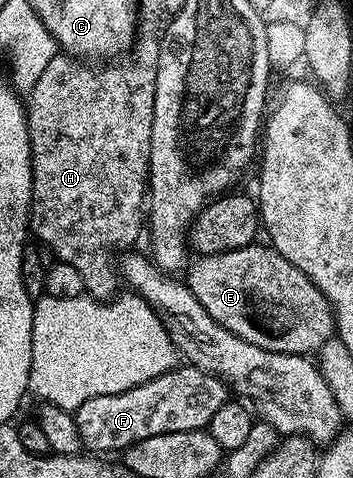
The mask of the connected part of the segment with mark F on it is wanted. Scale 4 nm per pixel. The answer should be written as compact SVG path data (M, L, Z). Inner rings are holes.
M178 364L166 374L155 376L155 380L147 380L147 384L127 388L127 392L83 400L83 404L76 406L73 419L79 428L82 447L109 456L112 450L123 452L131 444L151 440L151 436L204 430L211 416L230 398L230 389L220 378L203 372L198 366Z

